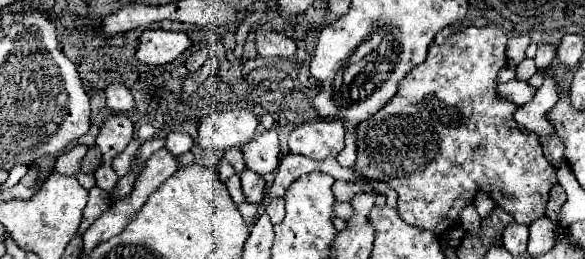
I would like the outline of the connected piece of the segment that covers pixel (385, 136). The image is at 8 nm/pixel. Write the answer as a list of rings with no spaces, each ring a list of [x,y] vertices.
[[[484,26],[484,28],[466,28],[462,32],[454,32],[450,34],[442,44],[432,44],[428,48],[428,56],[422,64],[414,66],[414,70],[410,70],[402,82],[398,82],[398,92],[394,94],[394,98],[378,110],[378,114],[370,116],[366,122],[360,122],[358,128],[356,128],[356,152],[358,152],[358,158],[356,158],[356,164],[354,164],[354,174],[358,178],[370,178],[370,180],[380,180],[384,184],[388,184],[390,188],[394,188],[398,192],[398,212],[400,216],[404,218],[404,222],[408,224],[416,224],[416,226],[422,226],[424,230],[430,230],[434,234],[438,234],[440,238],[446,238],[446,232],[450,228],[454,228],[454,224],[458,224],[458,218],[460,218],[460,212],[464,210],[464,206],[472,204],[474,202],[474,196],[478,190],[484,190],[492,196],[492,200],[502,206],[506,212],[510,212],[514,216],[516,222],[520,224],[526,224],[530,226],[534,220],[542,218],[544,216],[544,210],[546,210],[546,202],[548,202],[548,192],[550,188],[558,182],[556,180],[556,174],[554,174],[554,168],[552,164],[544,158],[542,154],[542,146],[538,142],[538,136],[534,132],[528,132],[526,128],[520,128],[512,114],[516,110],[514,104],[506,102],[506,100],[500,100],[494,92],[494,86],[496,86],[496,74],[498,70],[506,64],[506,42],[508,42],[508,36],[500,30],[497,26]]]

